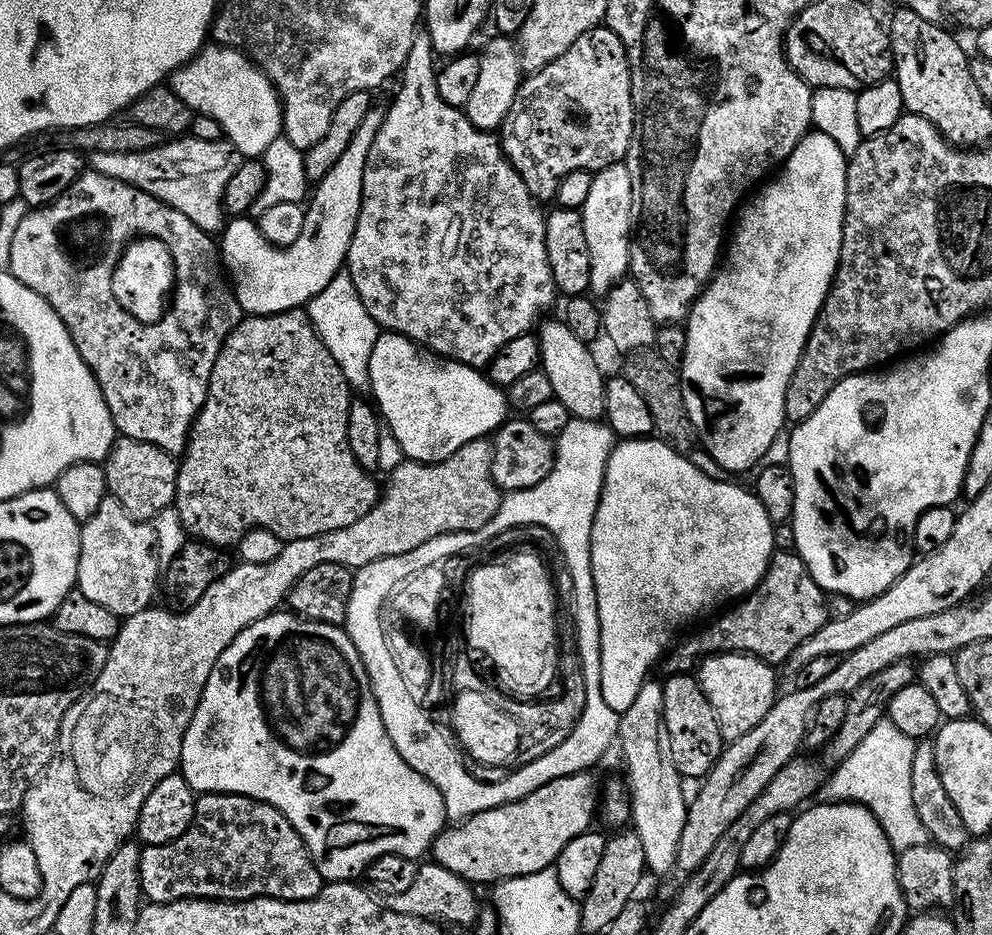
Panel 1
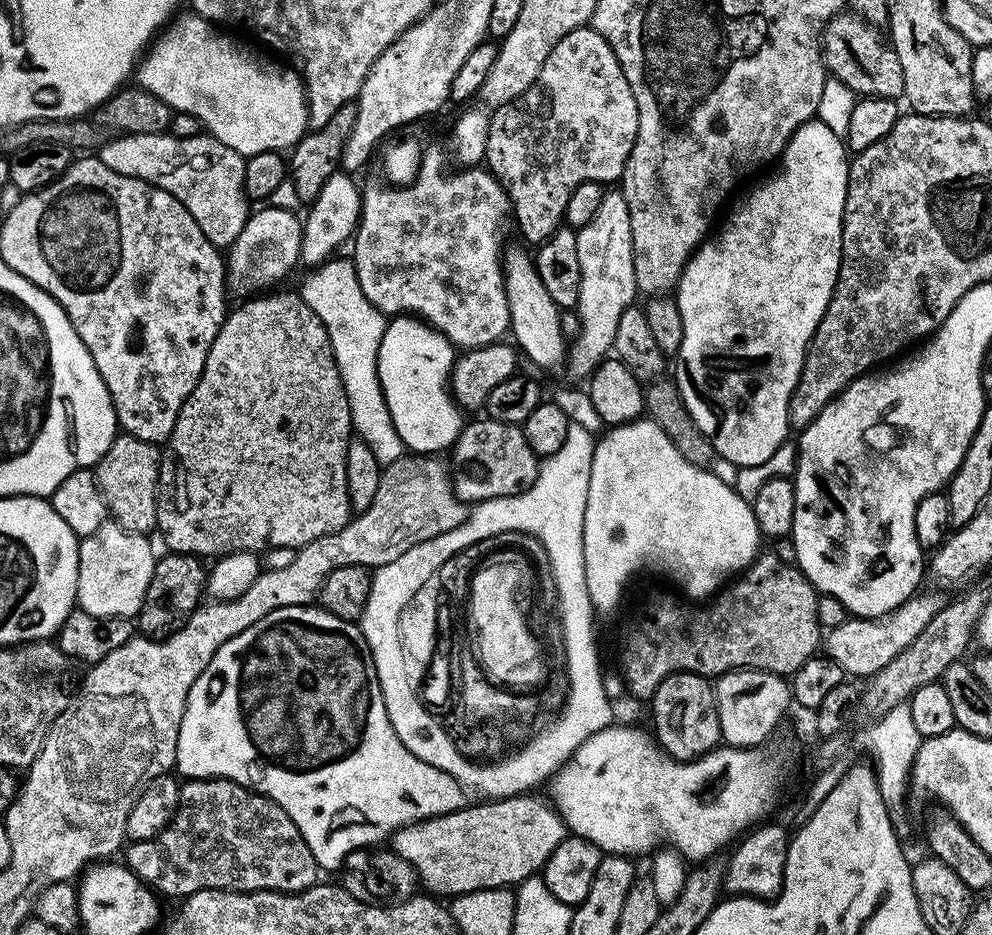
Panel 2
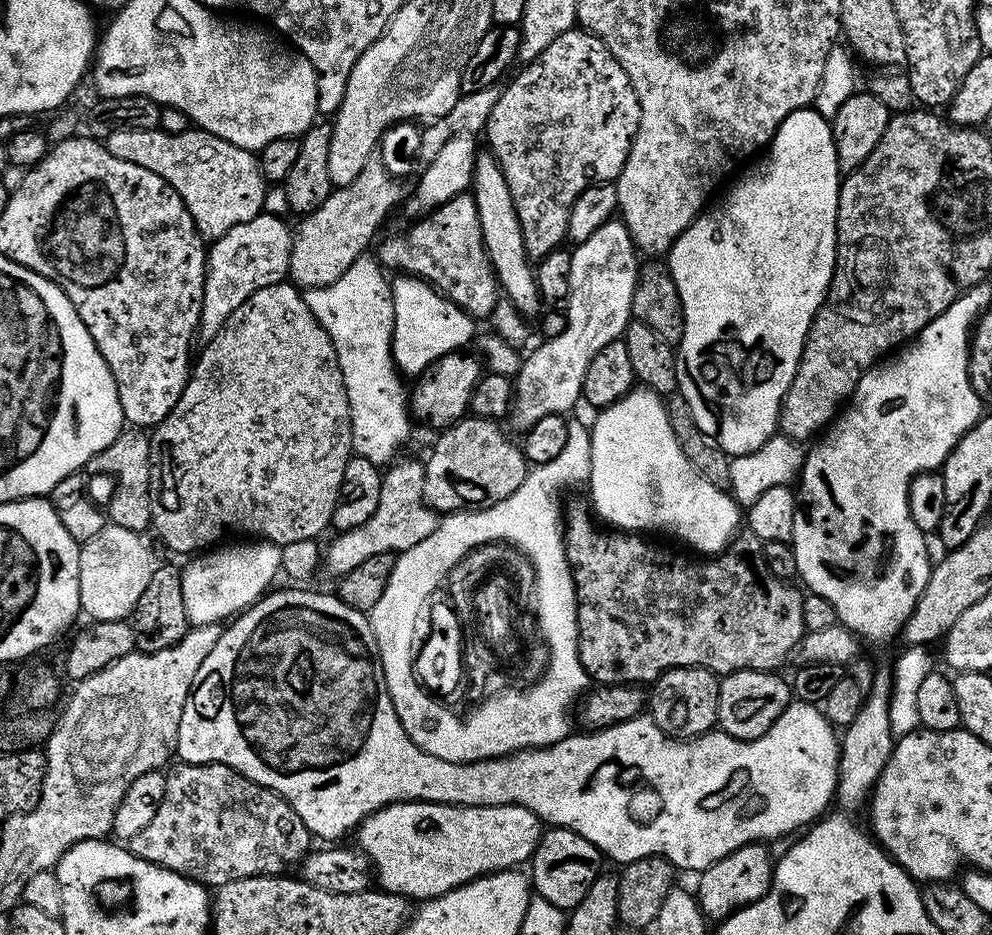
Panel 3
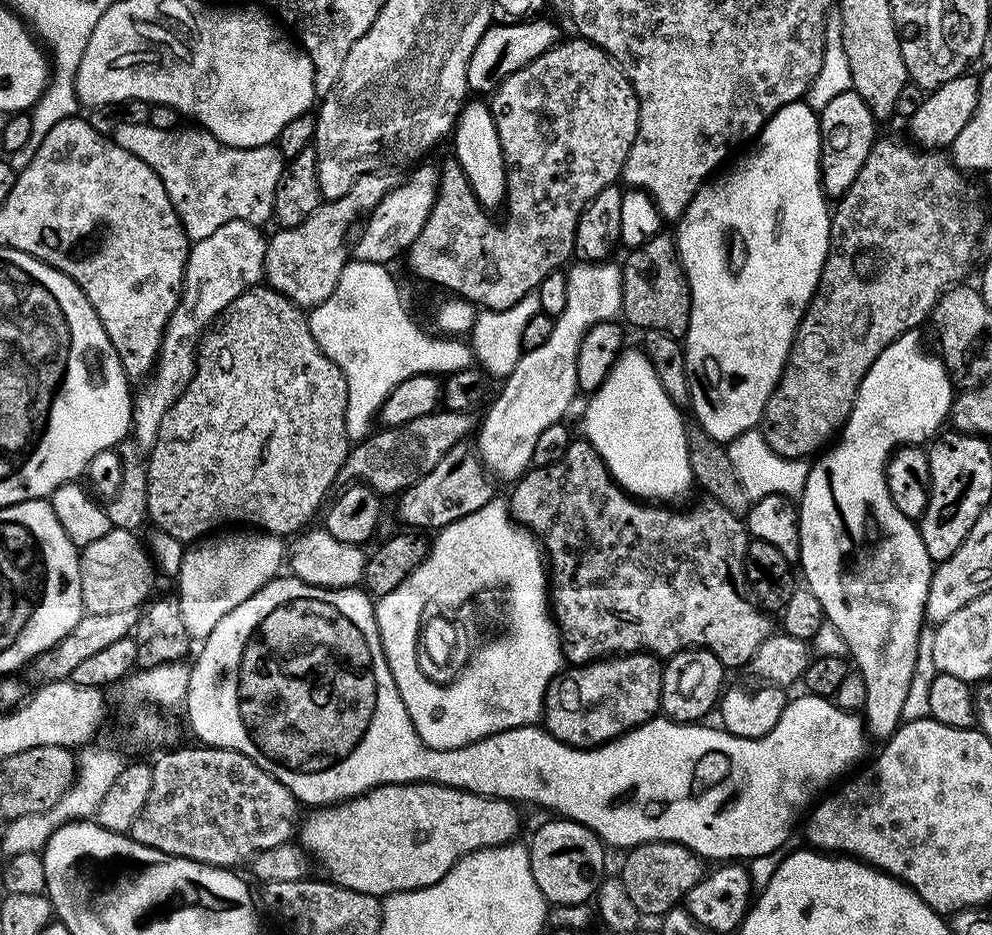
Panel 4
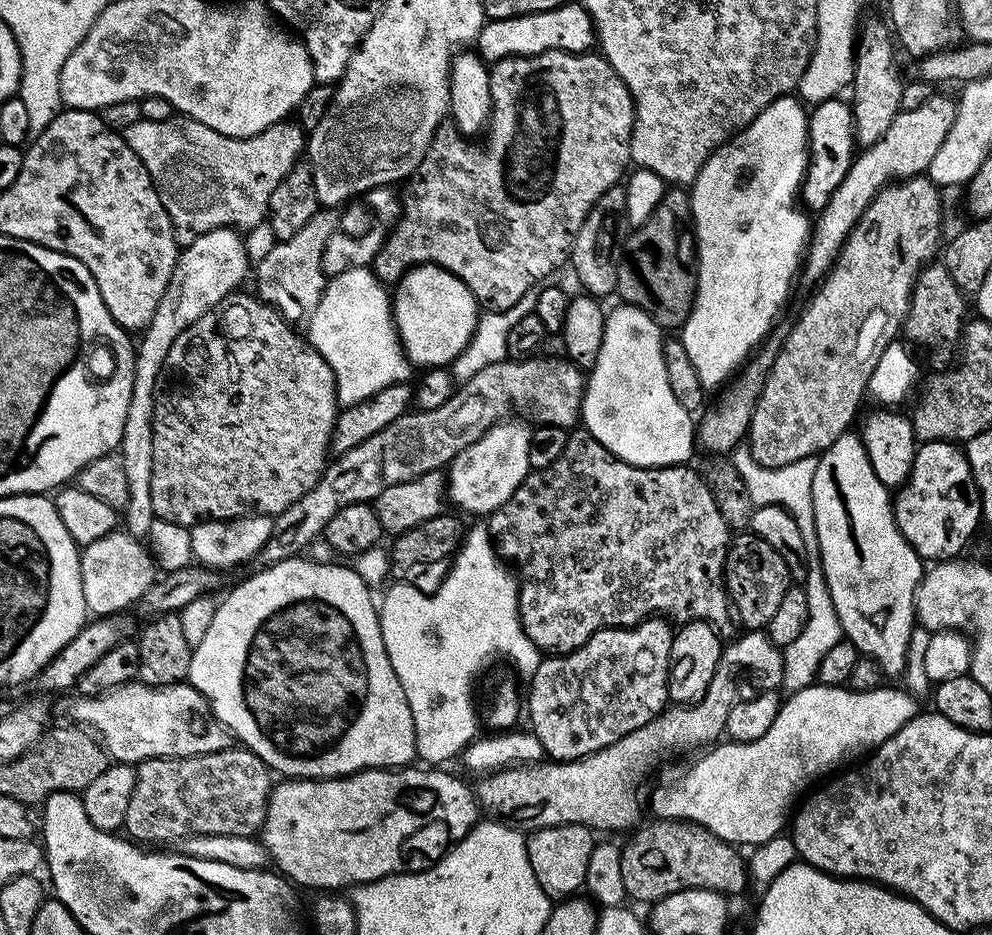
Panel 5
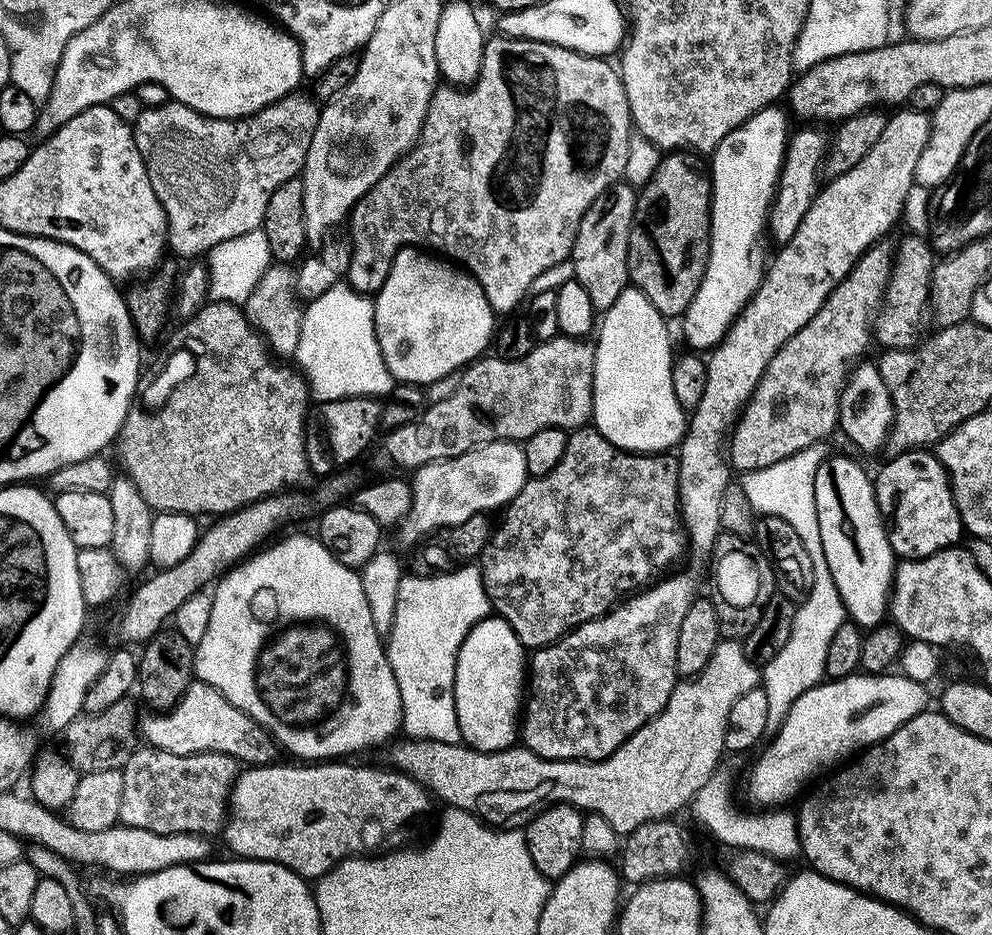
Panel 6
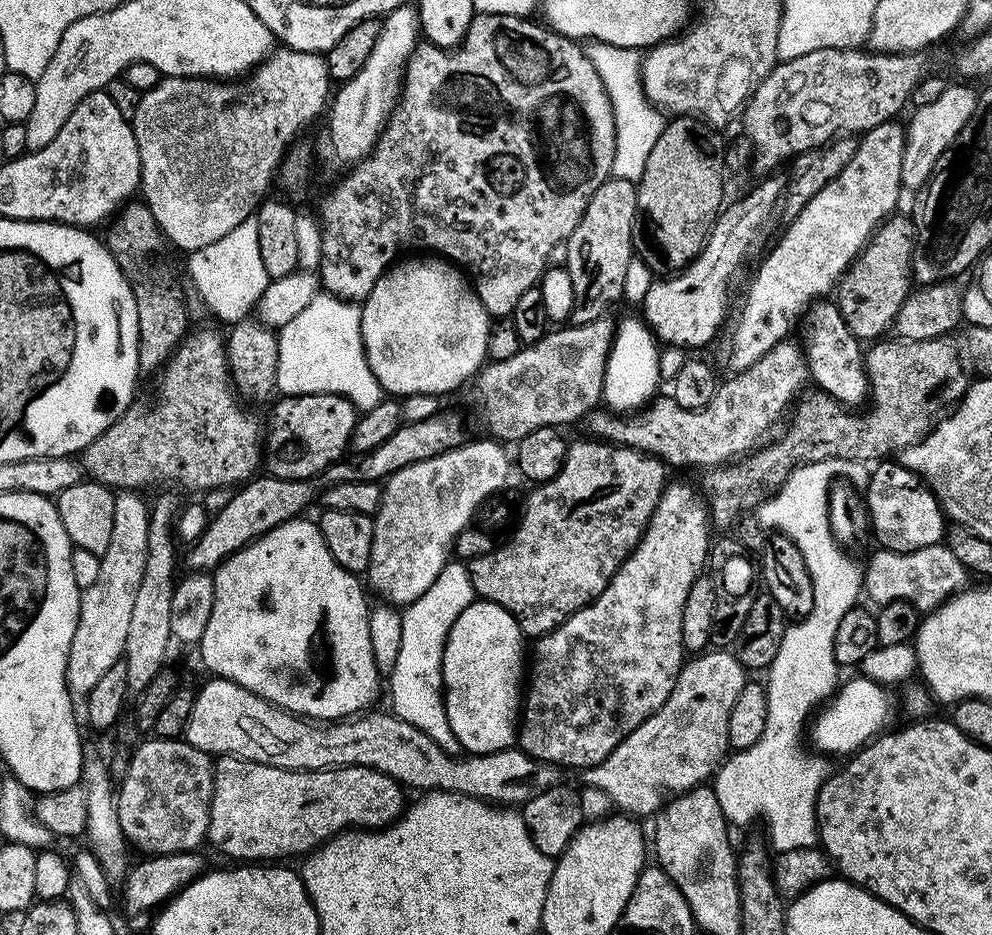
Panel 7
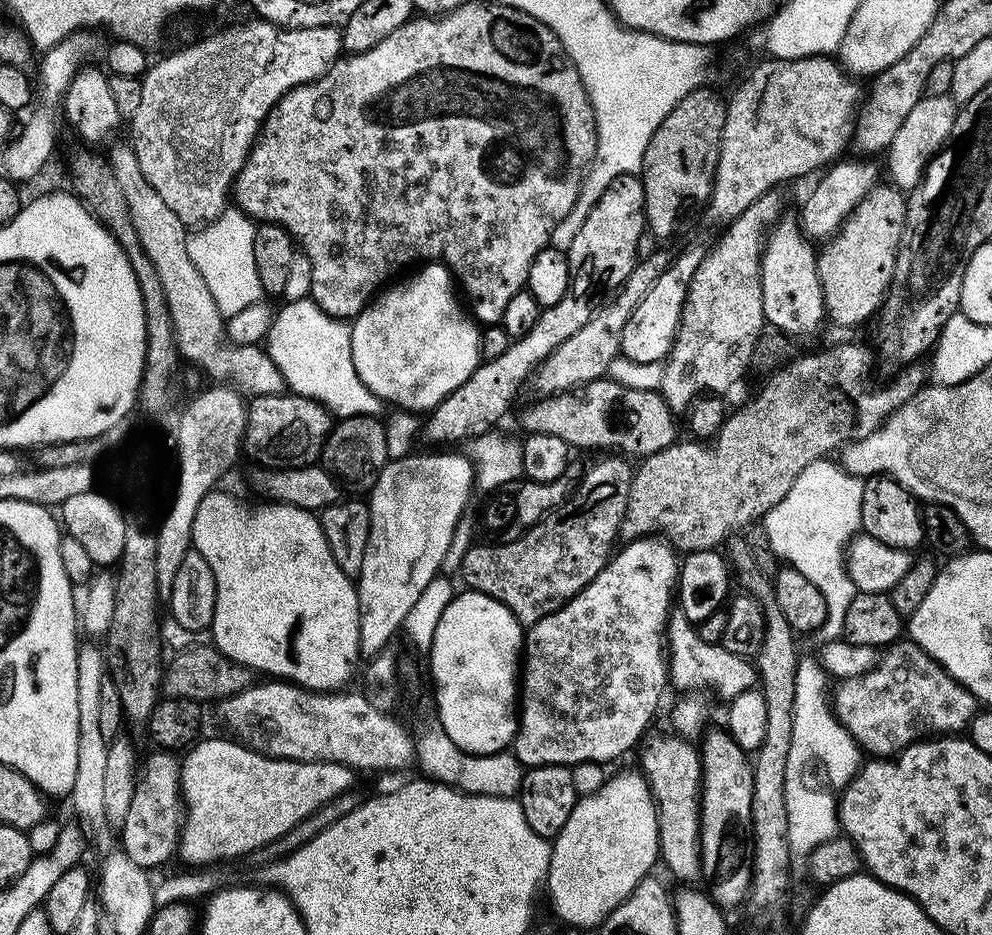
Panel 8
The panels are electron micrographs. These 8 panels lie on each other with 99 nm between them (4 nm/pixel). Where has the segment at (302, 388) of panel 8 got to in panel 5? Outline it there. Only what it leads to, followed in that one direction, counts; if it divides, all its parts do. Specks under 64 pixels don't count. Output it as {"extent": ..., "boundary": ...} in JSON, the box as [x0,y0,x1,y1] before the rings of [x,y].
{"extent":[306,268,414,406],"boundary":[[[368,268],[346,270],[345,273],[331,277],[325,283],[322,302],[318,302],[318,310],[314,310],[306,328],[308,328],[308,332],[306,331],[308,343],[318,350],[318,354],[322,354],[322,358],[326,358],[326,362],[334,370],[337,405],[347,406],[362,402],[378,394],[378,390],[386,390],[386,386],[407,381],[408,375],[414,371],[413,365],[404,355],[400,338],[396,335],[389,289],[381,284],[376,273]]]}

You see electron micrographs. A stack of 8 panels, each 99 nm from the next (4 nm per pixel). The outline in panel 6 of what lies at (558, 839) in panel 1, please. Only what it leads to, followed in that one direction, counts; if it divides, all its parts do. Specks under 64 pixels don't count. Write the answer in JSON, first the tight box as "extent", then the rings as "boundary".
{"extent":[222,762,433,882],"boundary":[[[288,762],[248,766],[236,777],[230,815],[222,829],[229,853],[246,860],[269,860],[315,882],[349,856],[380,854],[407,845],[428,820],[433,797],[414,778],[391,767],[371,768],[356,762]]]}

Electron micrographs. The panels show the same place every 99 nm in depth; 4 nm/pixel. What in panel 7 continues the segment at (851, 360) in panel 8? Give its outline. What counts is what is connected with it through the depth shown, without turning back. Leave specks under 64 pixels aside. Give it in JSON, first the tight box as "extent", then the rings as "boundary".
{"extent":[703,336,970,529],"boundary":[[[948,336],[929,340],[888,339],[877,339],[867,349],[864,358],[872,404],[872,409],[865,416],[856,416],[852,420],[848,413],[851,411],[845,405],[825,392],[812,390],[809,396],[799,397],[796,413],[795,408],[791,413],[792,425],[773,444],[757,447],[735,462],[705,471],[708,473],[704,476],[703,491],[710,520],[715,527],[717,524],[720,528],[731,529],[737,518],[751,513],[761,500],[784,483],[799,464],[815,460],[880,462],[891,457],[888,455],[892,451],[893,455],[897,449],[917,444],[932,431],[935,412],[944,403],[952,406],[963,398],[970,376],[964,373],[965,361],[957,341],[955,344]]]}

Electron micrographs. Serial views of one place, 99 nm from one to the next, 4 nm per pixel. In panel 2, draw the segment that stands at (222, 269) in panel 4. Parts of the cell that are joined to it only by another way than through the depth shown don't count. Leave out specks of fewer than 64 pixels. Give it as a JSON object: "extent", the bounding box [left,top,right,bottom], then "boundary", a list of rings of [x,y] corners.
{"extent":[226,206,304,284],"boundary":[[[260,206],[251,213],[236,241],[226,252],[226,268],[233,281],[244,279],[248,284],[276,284],[292,272],[295,264],[301,263],[300,251],[304,226],[301,217],[296,217],[288,208]]]}

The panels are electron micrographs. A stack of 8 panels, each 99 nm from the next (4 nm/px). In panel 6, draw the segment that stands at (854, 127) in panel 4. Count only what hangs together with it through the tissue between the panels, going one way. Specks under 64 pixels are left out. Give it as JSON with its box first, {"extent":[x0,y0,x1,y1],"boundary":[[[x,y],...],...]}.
{"extent":[767,126,829,245],"boundary":[[[800,126],[791,133],[788,149],[784,151],[784,161],[780,167],[780,177],[776,183],[776,195],[772,207],[768,210],[767,227],[770,236],[776,239],[777,245],[782,245],[794,238],[794,230],[802,226],[802,218],[806,218],[806,210],[814,202],[817,192],[822,187],[822,165],[825,161],[829,141],[819,132],[816,126]]]}

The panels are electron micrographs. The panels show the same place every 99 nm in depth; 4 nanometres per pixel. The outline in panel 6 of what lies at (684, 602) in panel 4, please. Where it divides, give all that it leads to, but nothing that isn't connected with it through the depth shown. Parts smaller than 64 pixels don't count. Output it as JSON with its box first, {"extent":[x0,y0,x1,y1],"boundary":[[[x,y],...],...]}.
{"extent":[478,426,686,649],"boundary":[[[585,426],[568,432],[566,454],[562,454],[558,466],[554,466],[550,474],[533,476],[524,483],[522,490],[518,490],[516,497],[506,506],[506,511],[503,513],[504,521],[495,525],[490,542],[478,558],[478,567],[491,611],[501,616],[511,626],[514,634],[518,634],[518,638],[523,642],[525,649],[545,648],[548,644],[561,640],[573,628],[604,616],[621,600],[641,588],[647,588],[657,578],[663,577],[671,569],[668,568],[671,564],[679,562],[684,548],[686,552],[686,533],[684,521],[680,518],[680,495],[678,494],[679,465],[679,459],[675,455],[628,452],[625,448],[614,446],[594,426]]]}

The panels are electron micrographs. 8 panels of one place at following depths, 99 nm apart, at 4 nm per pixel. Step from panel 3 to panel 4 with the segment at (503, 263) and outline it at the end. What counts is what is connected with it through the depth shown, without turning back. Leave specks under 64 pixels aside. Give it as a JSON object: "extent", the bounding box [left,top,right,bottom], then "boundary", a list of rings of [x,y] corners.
{"extent":[450,98,506,210],"boundary":[[[472,98],[460,109],[456,119],[456,127],[450,133],[452,140],[451,155],[460,163],[462,174],[466,174],[466,182],[470,182],[470,190],[478,198],[485,210],[493,210],[505,203],[506,166],[502,154],[502,142],[498,138],[498,126],[492,116],[491,107],[480,98]]]}

